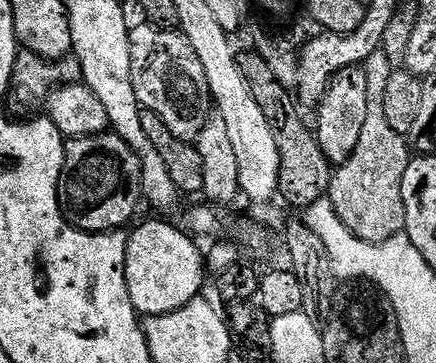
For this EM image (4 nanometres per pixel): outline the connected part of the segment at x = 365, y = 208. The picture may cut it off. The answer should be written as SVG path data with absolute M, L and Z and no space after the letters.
M380 51L369 55L361 67L365 71L369 111L365 111L365 123L361 126L361 139L357 139L357 151L353 151L351 158L331 174L329 200L333 203L333 211L352 235L362 241L380 245L406 230L401 183L413 153L408 138L393 131L393 127L389 127L389 119L385 119L385 86L389 83L393 66Z

